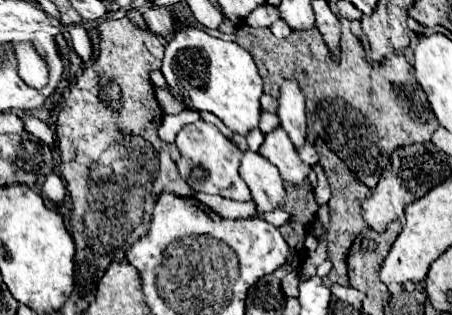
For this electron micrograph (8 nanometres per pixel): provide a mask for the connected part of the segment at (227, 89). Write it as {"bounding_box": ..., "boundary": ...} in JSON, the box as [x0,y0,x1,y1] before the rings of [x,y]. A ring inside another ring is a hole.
{"bounding_box":[161,26,263,136],"boundary":[[[187,26],[175,32],[173,40],[167,44],[161,60],[161,72],[167,84],[177,90],[191,108],[213,112],[227,128],[241,136],[257,128],[263,82],[255,60],[237,42],[225,42],[203,30]]]}

